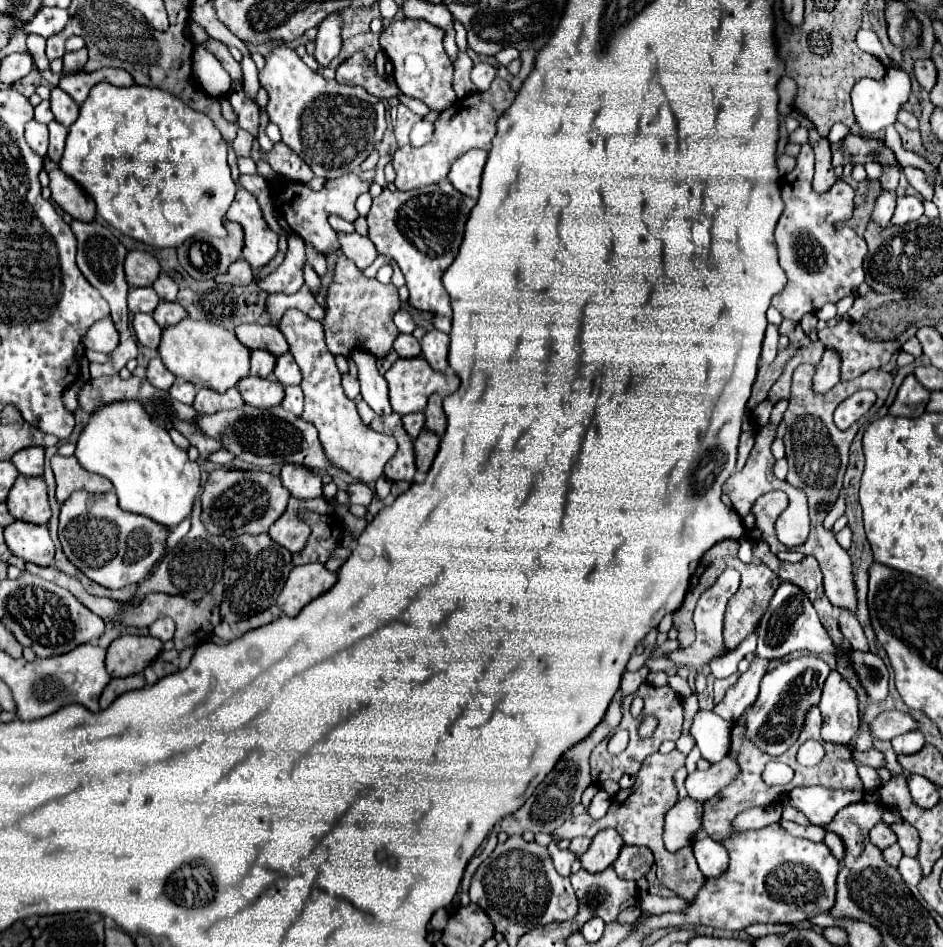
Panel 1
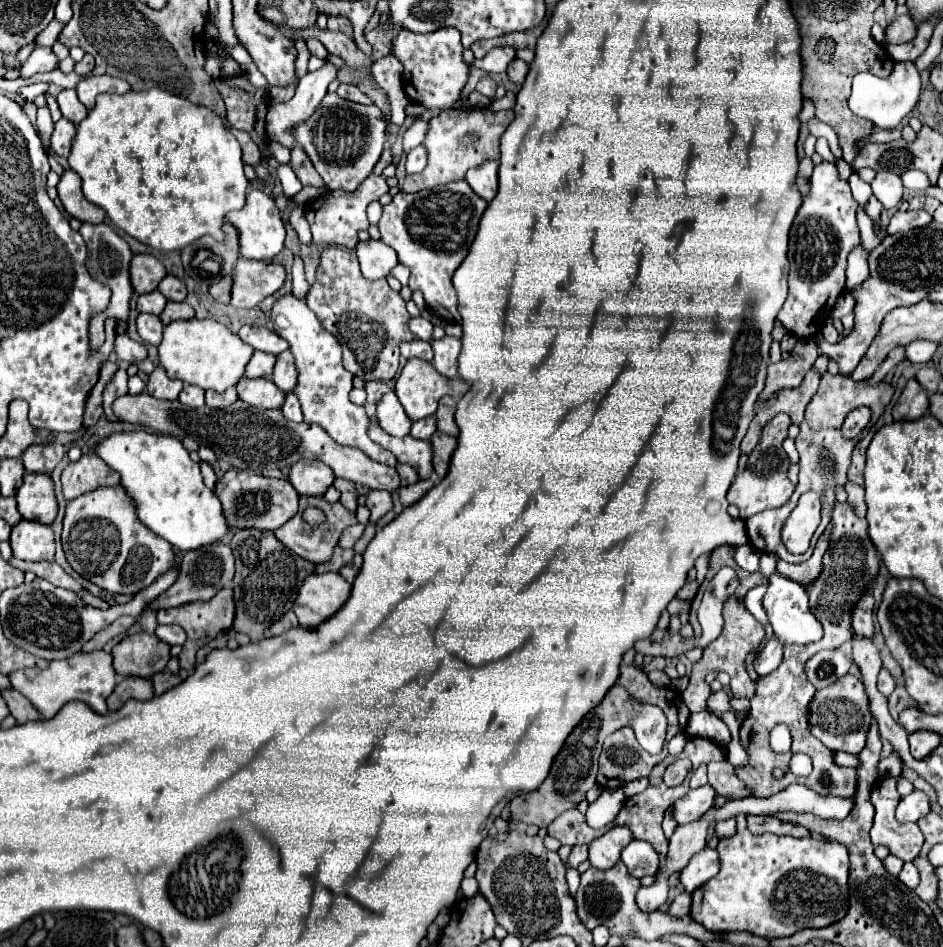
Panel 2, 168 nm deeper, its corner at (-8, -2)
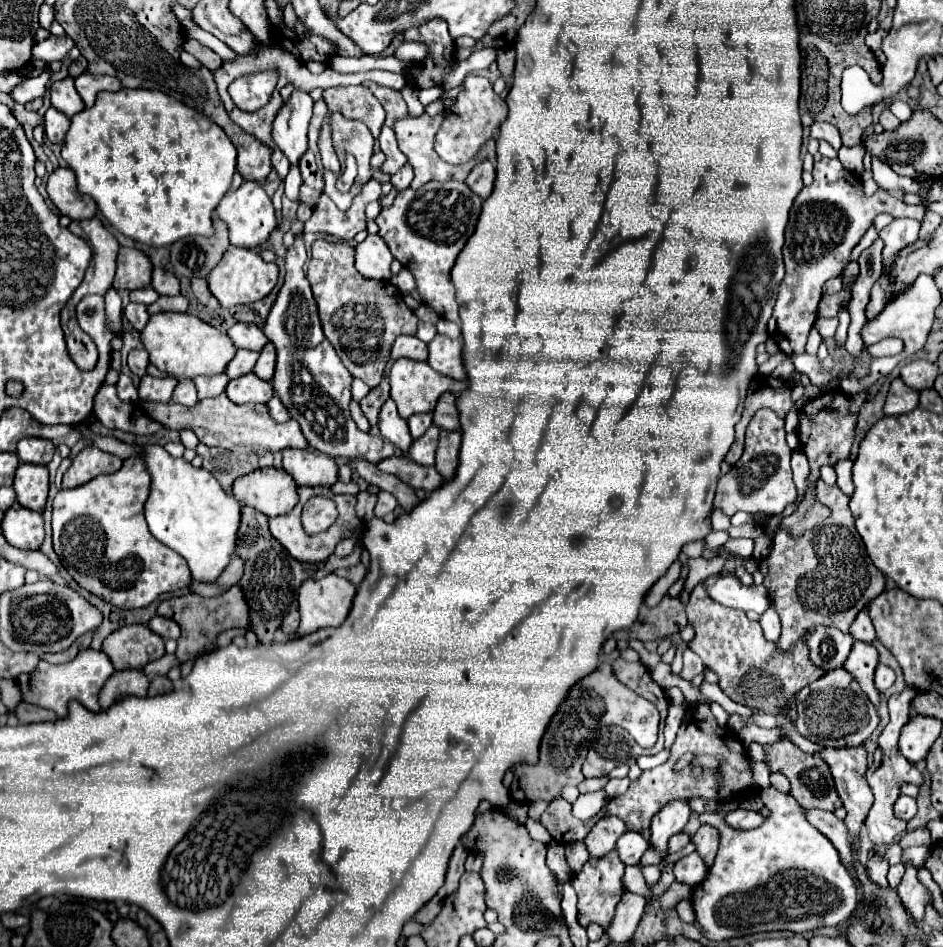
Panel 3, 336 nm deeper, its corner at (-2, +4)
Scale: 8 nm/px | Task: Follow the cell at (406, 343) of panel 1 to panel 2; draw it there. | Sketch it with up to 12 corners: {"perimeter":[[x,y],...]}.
{"perimeter":[[402,343],[400,351],[406,359],[430,361],[434,357],[430,343]]}

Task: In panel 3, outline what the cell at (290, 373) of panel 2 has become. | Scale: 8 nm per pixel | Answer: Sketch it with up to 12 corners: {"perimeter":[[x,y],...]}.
{"perimeter":[[268,343],[256,361],[254,373],[270,381],[274,377],[276,349]]}

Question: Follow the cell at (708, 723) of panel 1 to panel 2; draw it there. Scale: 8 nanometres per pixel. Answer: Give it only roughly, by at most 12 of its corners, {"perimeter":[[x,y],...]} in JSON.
{"perimeter":[[710,711],[694,713],[684,731],[688,737],[712,739],[728,747],[726,723]]}

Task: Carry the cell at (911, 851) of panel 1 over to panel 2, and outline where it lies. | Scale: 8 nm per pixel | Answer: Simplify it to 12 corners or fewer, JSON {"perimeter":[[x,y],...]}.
{"perimeter":[[896,777],[872,789],[876,817],[874,847],[884,845],[898,859],[912,861],[924,835],[918,825],[896,820],[901,799]]}

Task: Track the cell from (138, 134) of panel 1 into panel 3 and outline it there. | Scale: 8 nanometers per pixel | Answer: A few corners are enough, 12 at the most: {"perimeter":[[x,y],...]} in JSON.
{"perimeter":[[162,91],[98,93],[62,157],[114,229],[214,231],[236,149]]}

